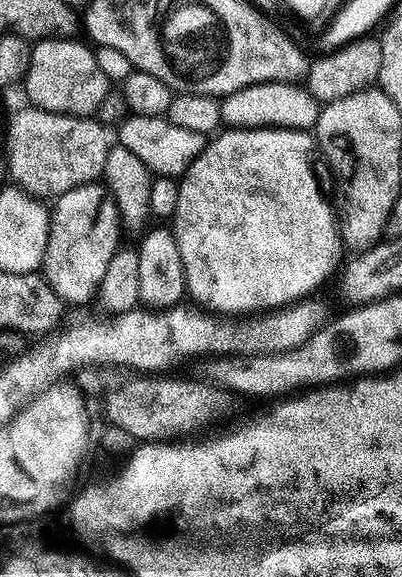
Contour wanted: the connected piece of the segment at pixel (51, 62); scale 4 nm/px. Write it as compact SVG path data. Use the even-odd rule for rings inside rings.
M76 38L42 39L32 44L31 65L23 80L25 95L32 106L60 115L96 116L100 102L111 91L111 80L103 73L103 69L99 69L99 63L93 56L94 48L84 47L83 44L77 42Z

